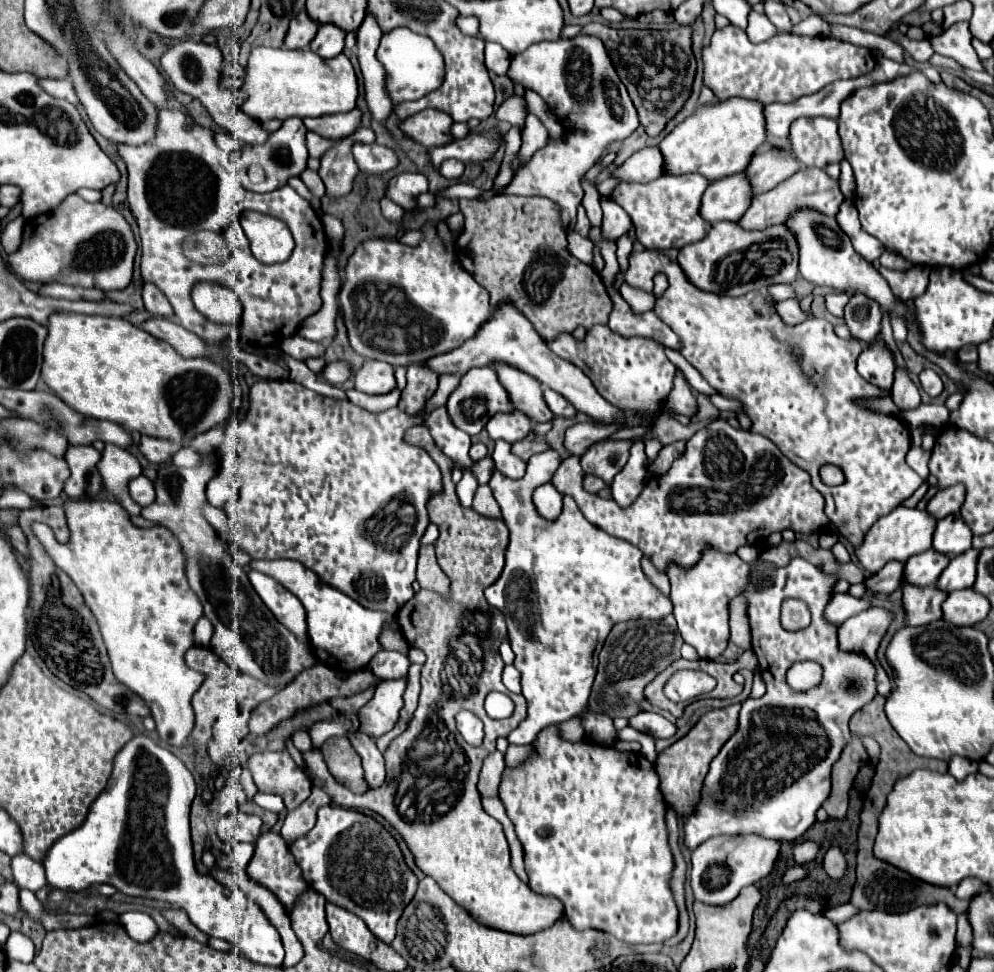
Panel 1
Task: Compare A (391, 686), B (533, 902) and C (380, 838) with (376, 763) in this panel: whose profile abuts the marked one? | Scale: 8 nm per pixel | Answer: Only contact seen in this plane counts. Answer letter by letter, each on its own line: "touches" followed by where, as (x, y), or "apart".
A: touches (367, 734)
B: touches (385, 771)
C: apart

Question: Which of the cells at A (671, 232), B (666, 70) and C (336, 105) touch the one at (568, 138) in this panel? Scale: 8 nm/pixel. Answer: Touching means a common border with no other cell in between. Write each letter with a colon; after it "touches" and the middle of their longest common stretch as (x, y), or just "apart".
A: apart
B: touches (616, 73)
C: apart

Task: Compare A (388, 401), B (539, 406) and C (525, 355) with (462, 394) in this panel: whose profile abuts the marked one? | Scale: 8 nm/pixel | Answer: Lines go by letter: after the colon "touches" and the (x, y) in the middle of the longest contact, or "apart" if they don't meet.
A: apart
B: touches (501, 386)
C: touches (475, 367)

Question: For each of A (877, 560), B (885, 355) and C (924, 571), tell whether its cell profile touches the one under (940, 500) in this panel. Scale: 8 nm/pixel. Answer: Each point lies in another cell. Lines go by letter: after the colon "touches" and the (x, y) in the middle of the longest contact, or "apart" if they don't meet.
A: touches (931, 513)
B: apart
C: apart

